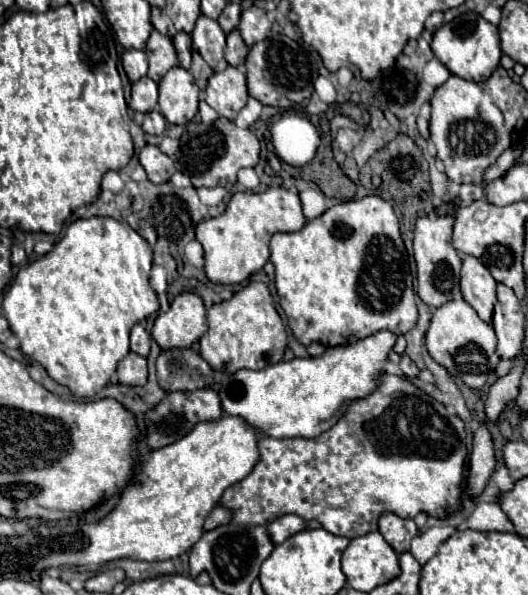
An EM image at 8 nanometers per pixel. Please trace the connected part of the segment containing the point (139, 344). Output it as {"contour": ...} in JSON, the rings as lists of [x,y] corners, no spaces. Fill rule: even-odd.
{"contour":[[[135,324],[131,330],[131,352],[147,356],[151,348],[151,335],[141,324]]]}

